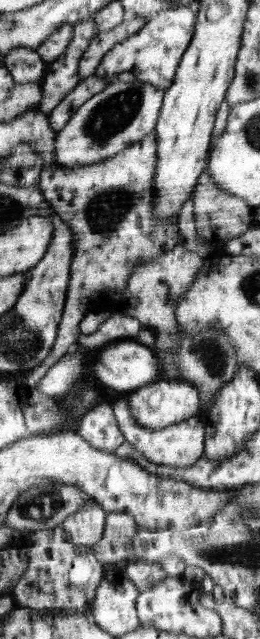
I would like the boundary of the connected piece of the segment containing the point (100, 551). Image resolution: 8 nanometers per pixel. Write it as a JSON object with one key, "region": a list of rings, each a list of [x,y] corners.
{"region":[[[110,512],[106,516],[106,530],[103,538],[95,545],[93,555],[104,566],[116,564],[133,556],[133,537],[140,527],[132,516]]]}

